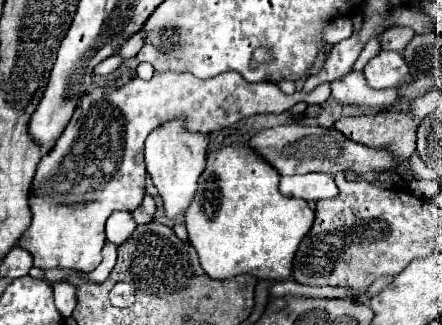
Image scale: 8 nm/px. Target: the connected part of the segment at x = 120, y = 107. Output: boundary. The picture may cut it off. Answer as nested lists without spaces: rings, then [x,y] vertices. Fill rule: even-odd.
[[[164,71],[164,73],[154,73],[154,77],[150,81],[144,81],[140,77],[134,77],[128,85],[120,87],[120,89],[114,89],[114,87],[96,87],[92,93],[84,95],[82,97],[82,103],[76,107],[70,123],[66,125],[66,129],[62,131],[62,135],[58,137],[54,149],[42,157],[38,169],[36,169],[36,175],[32,179],[32,185],[30,185],[30,197],[28,197],[28,203],[30,203],[30,211],[32,211],[32,223],[30,227],[26,229],[26,233],[22,235],[22,239],[18,241],[18,247],[26,249],[32,257],[34,257],[34,267],[38,269],[78,269],[78,271],[94,271],[100,261],[102,261],[102,247],[106,243],[106,231],[104,231],[104,225],[106,225],[106,219],[116,211],[116,209],[136,209],[140,203],[142,203],[142,197],[144,197],[144,179],[146,179],[147,171],[144,167],[144,139],[148,137],[148,133],[152,129],[156,129],[156,125],[160,123],[166,123],[174,117],[184,117],[186,119],[186,125],[190,131],[202,131],[202,133],[212,133],[212,131],[218,131],[218,129],[224,129],[224,127],[230,127],[234,123],[238,123],[240,119],[244,117],[250,117],[250,115],[258,115],[258,113],[282,113],[282,111],[288,111],[292,109],[298,101],[306,101],[306,103],[314,103],[314,105],[322,105],[326,99],[330,97],[330,85],[328,83],[322,83],[318,85],[316,89],[312,89],[310,93],[302,93],[302,91],[296,91],[294,95],[286,95],[278,89],[278,85],[274,83],[268,83],[268,81],[262,81],[262,83],[246,83],[245,79],[236,71],[229,71],[218,75],[218,77],[212,77],[212,79],[198,79],[194,77],[192,73],[174,73],[174,71]]]

